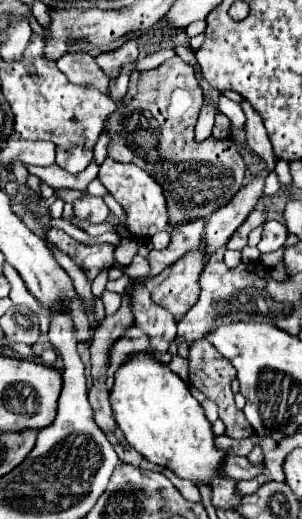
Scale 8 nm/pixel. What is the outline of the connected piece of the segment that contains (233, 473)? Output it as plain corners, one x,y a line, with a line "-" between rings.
225,455
225,461
221,463
221,473
225,477
233,479
251,479
259,473
263,473
263,465
251,465
247,457
237,457
237,455

